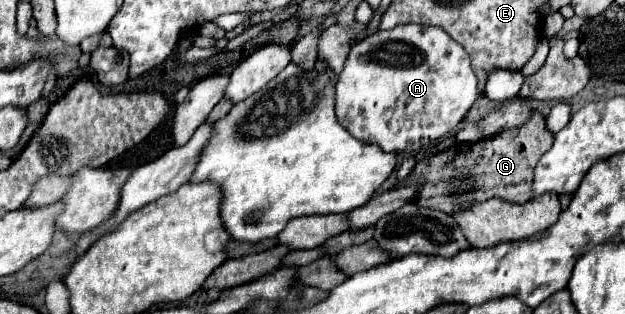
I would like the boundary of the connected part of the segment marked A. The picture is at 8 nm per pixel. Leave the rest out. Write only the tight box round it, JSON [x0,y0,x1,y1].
[336,24,480,152]

